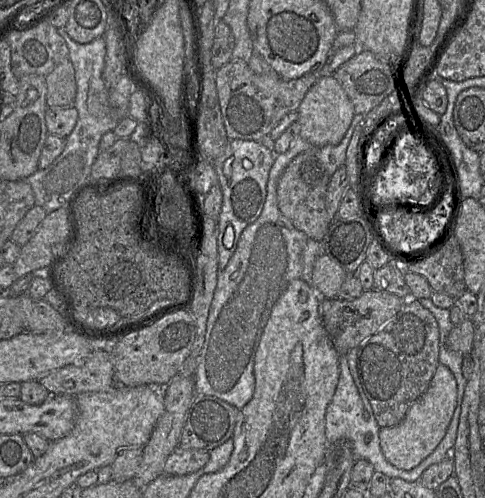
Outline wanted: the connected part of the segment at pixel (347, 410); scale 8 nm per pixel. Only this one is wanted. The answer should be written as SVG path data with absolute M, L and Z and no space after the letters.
M431 298L417 300L419 300L421 305L428 309L434 315L438 323L440 334L439 362L440 364L447 366L451 370L457 382L456 408L454 410L454 414L448 426L447 432L444 438L435 448L435 450L418 466L411 470L398 469L386 460L380 447L379 432L381 427L378 425L375 419L373 410L366 410L363 405L363 402L360 398L357 387L354 383L349 369L347 355L342 355L339 358L339 380L333 398L326 409L325 415L325 433L329 444L341 438L346 438L352 443L355 460L367 460L373 465L375 471L385 474L390 479L401 478L408 482L418 480L421 477L422 473L431 465L441 462L445 458L449 457L452 453L457 437L464 391L467 385L467 381L462 374L462 362L464 356L460 353L449 350L446 346L446 339L450 331L454 327L450 319L450 309L443 309L435 306Z

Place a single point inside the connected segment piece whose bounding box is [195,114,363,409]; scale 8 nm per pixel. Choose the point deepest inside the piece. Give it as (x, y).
(268, 256)

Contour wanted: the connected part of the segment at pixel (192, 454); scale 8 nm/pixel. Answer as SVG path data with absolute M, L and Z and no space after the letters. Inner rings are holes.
M177 446L166 459L162 474L183 476L194 473L204 467L209 458L207 450Z

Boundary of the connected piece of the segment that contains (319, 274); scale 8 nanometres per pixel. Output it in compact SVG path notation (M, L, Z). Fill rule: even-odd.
M324 254L316 259L313 266L313 287L325 298L337 298L342 284L349 276L336 259Z

